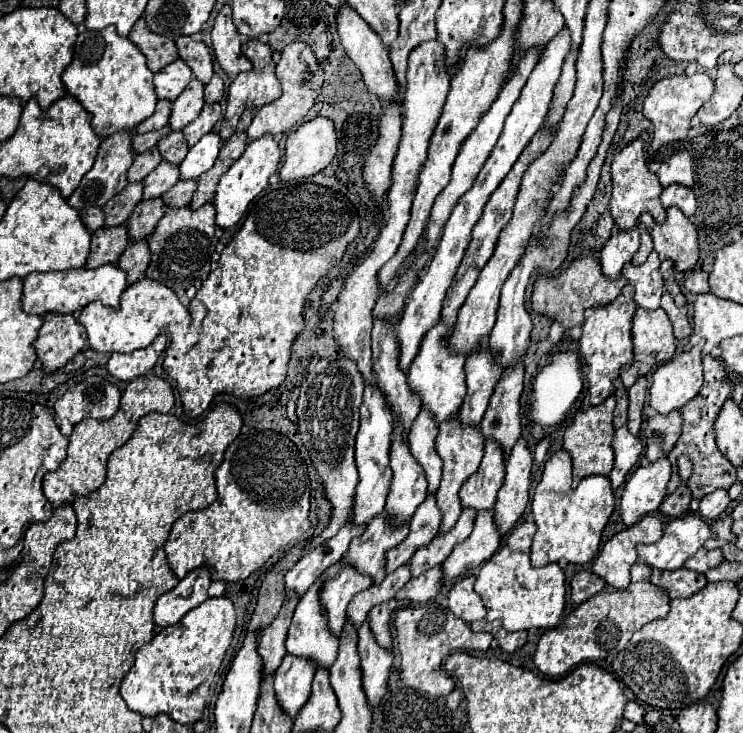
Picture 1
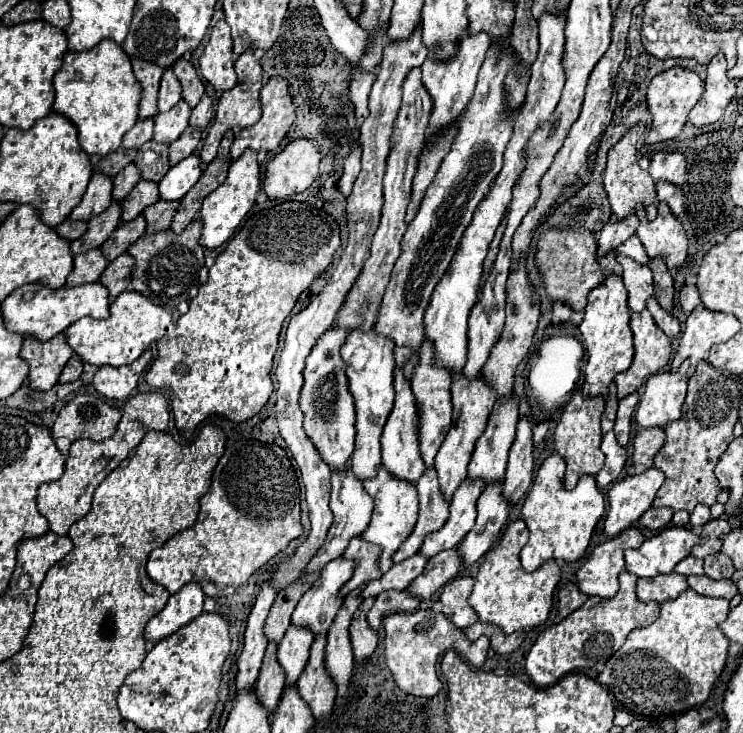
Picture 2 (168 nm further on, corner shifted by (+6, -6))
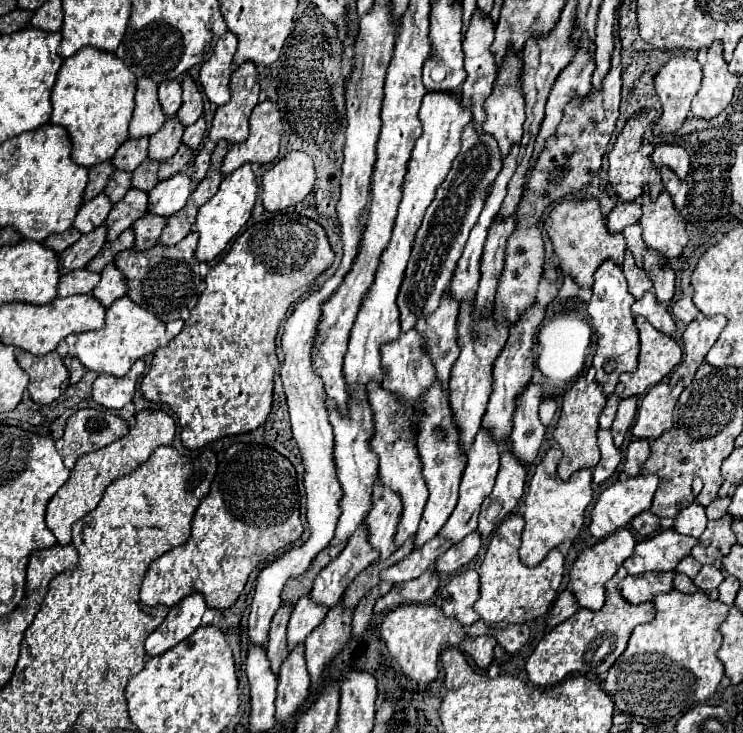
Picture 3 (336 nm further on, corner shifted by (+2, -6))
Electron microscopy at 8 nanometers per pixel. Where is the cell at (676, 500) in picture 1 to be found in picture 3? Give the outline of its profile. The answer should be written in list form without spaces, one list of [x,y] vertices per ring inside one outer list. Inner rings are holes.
[[[644,511],[644,513],[640,513],[640,515],[636,515],[636,517],[632,519],[630,527],[632,527],[640,537],[648,537],[648,535],[652,535],[652,533],[658,529],[658,521],[660,521],[660,519],[658,519],[654,513]]]

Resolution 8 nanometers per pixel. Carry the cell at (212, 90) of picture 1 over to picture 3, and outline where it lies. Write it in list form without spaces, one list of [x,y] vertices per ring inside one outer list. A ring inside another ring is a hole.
[[[200,117],[194,125],[186,127],[184,131],[184,139],[182,143],[188,145],[188,149],[196,151],[200,145],[202,145],[202,139],[204,139],[204,133],[206,133],[206,123],[204,123],[204,117]]]

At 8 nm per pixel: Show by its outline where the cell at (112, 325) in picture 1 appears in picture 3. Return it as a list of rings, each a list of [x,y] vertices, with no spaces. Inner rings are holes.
[[[128,295],[116,299],[112,307],[106,311],[106,325],[100,331],[90,333],[78,333],[68,335],[68,355],[76,357],[88,371],[106,373],[114,377],[122,377],[128,373],[128,369],[142,357],[154,353],[158,347],[166,347],[172,341],[172,337],[166,333],[164,323],[154,317],[150,311],[138,307],[128,299]]]

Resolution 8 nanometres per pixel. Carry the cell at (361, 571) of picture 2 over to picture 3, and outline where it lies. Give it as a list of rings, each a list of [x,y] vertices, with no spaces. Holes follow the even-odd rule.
[[[376,479],[376,487],[372,487],[372,509],[366,517],[366,525],[368,541],[374,549],[380,551],[380,557],[390,557],[398,549],[392,537],[396,537],[400,509],[400,497],[396,497],[392,489],[384,489],[384,485],[380,485],[380,479]]]

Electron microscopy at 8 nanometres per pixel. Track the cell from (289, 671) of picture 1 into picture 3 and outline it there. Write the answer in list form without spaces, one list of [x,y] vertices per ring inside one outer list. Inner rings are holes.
[[[310,593],[300,597],[300,601],[294,605],[290,623],[288,623],[288,649],[294,649],[298,643],[304,643],[306,635],[326,617],[328,607],[314,603],[310,599]]]

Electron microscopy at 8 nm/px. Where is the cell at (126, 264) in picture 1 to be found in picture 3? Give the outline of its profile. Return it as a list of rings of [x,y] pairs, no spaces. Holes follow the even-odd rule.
[[[106,265],[106,269],[100,273],[100,283],[94,287],[92,297],[96,297],[106,309],[118,299],[126,295],[126,279],[120,275],[122,271],[116,269],[116,265]]]

